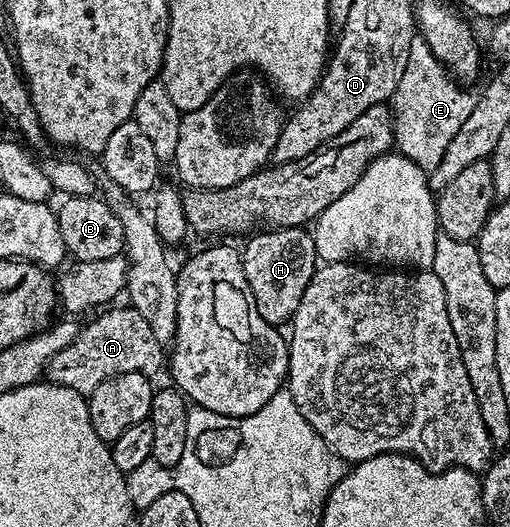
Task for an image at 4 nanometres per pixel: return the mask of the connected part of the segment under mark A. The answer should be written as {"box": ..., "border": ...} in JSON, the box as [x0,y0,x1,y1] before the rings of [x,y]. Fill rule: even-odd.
{"box":[45,307,164,395],"border":[[[133,307],[126,309],[107,308],[99,312],[98,318],[78,330],[78,337],[64,351],[56,351],[46,364],[45,380],[51,385],[72,387],[72,391],[89,395],[109,377],[125,373],[154,375],[162,365],[164,346],[152,335],[152,327]],[[102,313],[102,314],[101,314]]]}

